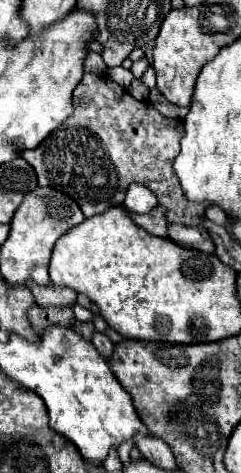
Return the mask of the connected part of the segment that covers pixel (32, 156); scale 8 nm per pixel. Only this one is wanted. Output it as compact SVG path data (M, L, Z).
M85 74L81 84L73 92L73 114L53 130L37 148L25 150L23 158L35 168L39 186L55 188L67 196L71 196L83 210L85 218L101 214L113 206L121 206L129 184L137 182L147 186L159 200L173 212L173 220L177 224L187 224L187 216L197 216L195 208L199 204L187 202L183 198L183 190L179 186L179 178L175 178L173 160L179 154L179 138L185 134L183 120L169 120L159 114L151 102L135 100L123 86L113 82L109 76Z

